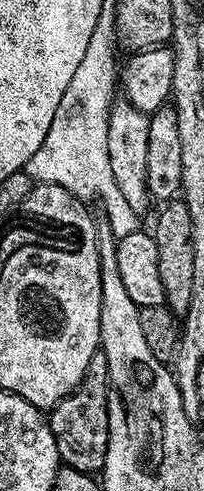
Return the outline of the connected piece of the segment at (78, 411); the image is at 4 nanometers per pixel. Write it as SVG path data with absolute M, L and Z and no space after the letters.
M102 351L89 359L87 374L79 386L61 403L49 411L49 424L57 443L60 462L68 469L76 469L88 475L102 470L109 443L109 411L107 410L107 360Z

